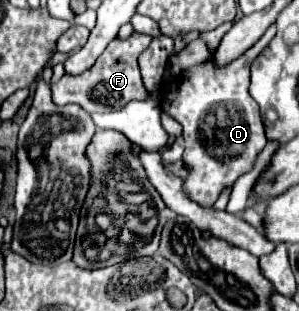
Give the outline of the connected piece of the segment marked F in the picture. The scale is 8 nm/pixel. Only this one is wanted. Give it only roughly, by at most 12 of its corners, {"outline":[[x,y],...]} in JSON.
{"outline":[[151,37],[111,41],[85,73],[51,85],[59,105],[119,111],[157,97],[137,57]]}

